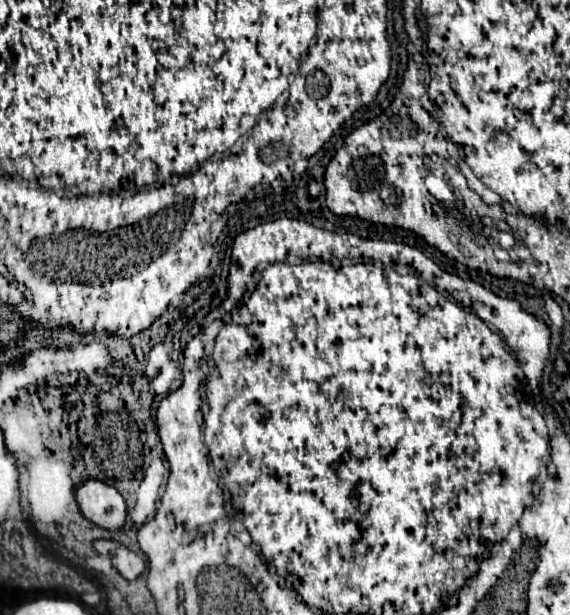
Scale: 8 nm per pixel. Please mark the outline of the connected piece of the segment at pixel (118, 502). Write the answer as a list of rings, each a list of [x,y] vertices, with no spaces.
[[[88,480],[76,490],[76,500],[82,514],[106,530],[118,530],[126,522],[126,500],[122,494],[104,482]]]

